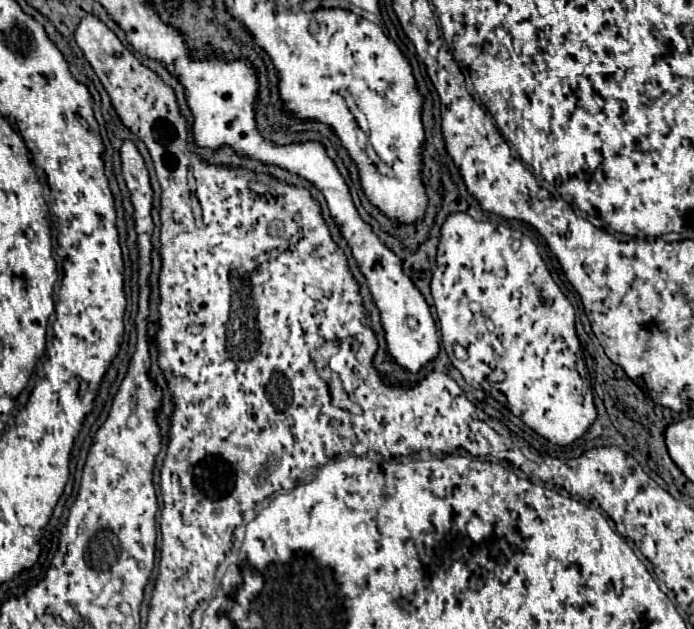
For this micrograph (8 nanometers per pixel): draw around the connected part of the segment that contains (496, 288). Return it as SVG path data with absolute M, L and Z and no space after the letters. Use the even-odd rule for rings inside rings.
M451 213L441 225L431 295L441 323L443 347L469 385L493 395L515 417L555 445L569 445L589 429L597 411L593 391L575 367L577 351L581 351L575 333L575 311L551 279L537 245L527 235L505 225L475 221L467 213ZM455 343L467 349L467 361L455 357Z

